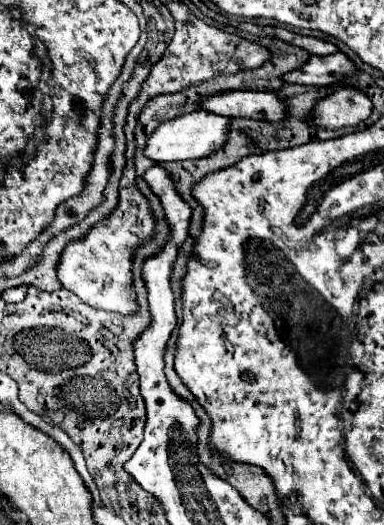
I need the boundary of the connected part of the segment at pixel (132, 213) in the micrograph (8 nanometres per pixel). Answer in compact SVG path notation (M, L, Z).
M125 133L127 139L127 165L123 169L119 181L119 203L113 213L93 225L89 233L81 239L69 241L61 251L57 263L57 277L65 289L75 293L81 301L95 309L115 311L115 313L135 313L135 291L133 291L133 275L131 275L131 259L135 247L147 241L153 235L153 213L149 201L135 187L135 169L133 169L133 151L135 141L133 133Z

